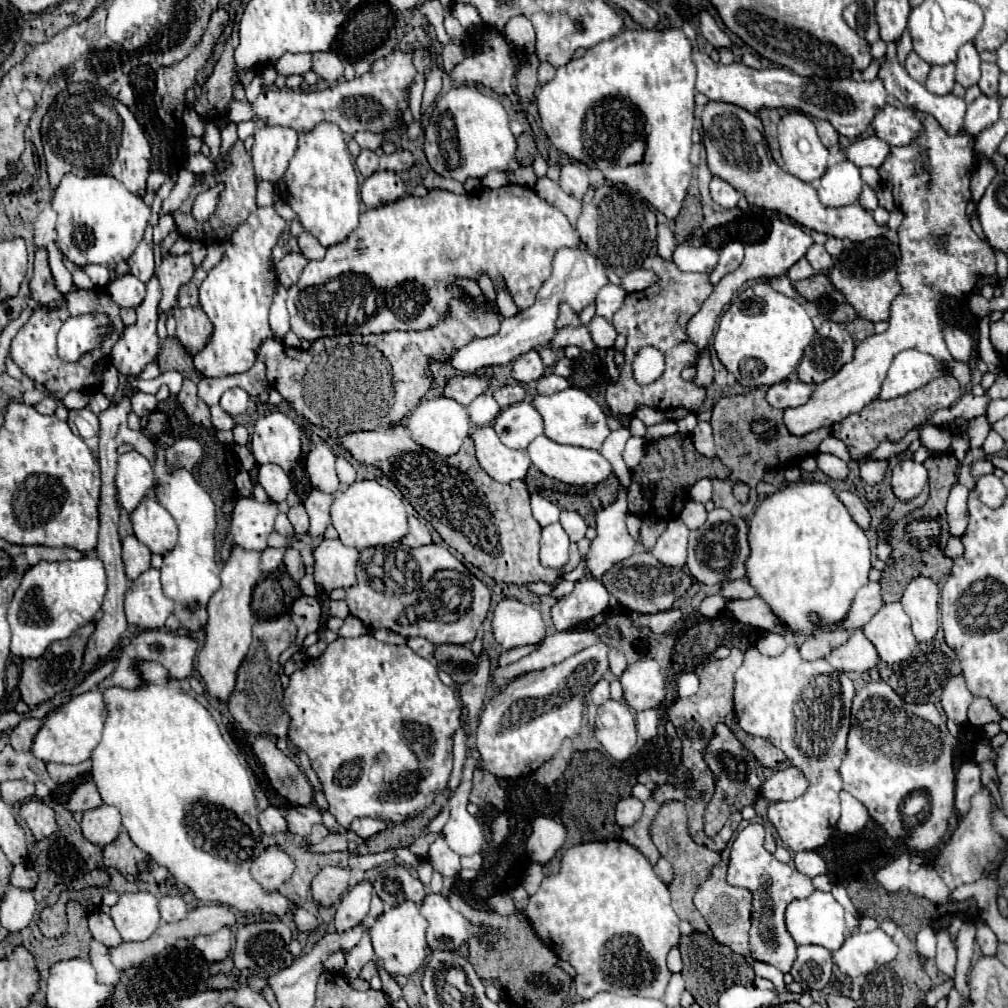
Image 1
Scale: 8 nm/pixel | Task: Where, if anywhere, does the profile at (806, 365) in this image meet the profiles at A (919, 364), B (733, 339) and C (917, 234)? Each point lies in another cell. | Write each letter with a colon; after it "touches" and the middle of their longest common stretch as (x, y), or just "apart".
A: apart
B: touches (805, 351)
C: touches (839, 369)

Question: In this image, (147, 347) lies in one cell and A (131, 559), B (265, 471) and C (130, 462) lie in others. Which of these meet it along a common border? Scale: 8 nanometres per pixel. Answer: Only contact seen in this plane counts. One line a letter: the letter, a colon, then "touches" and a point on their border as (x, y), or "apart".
A: apart
B: apart
C: apart

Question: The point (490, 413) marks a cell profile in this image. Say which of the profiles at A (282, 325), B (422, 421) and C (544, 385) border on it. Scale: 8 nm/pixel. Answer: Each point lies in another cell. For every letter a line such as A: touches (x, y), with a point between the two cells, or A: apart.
A: apart
B: touches (468, 417)
C: apart

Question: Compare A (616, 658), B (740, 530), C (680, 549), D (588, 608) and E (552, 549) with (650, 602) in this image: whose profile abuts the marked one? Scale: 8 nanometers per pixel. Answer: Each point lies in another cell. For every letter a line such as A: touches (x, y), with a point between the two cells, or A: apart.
A: apart
B: touches (689, 574)
C: touches (664, 563)
D: touches (606, 588)
E: apart

